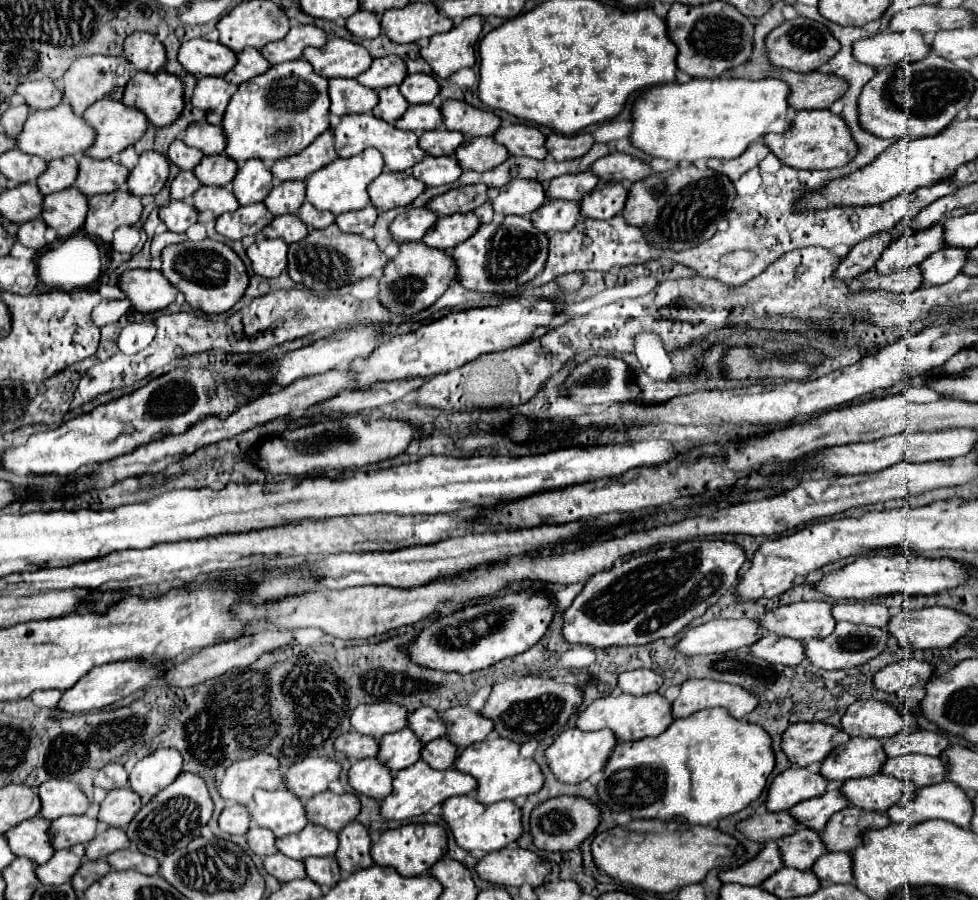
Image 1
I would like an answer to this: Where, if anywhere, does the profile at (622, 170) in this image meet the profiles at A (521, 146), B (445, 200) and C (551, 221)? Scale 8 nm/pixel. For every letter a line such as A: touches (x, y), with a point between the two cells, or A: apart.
A: apart
B: apart
C: apart

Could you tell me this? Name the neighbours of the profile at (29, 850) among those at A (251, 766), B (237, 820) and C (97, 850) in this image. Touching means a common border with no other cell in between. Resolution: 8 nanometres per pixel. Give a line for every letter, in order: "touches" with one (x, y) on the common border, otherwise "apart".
A: apart
B: apart
C: apart

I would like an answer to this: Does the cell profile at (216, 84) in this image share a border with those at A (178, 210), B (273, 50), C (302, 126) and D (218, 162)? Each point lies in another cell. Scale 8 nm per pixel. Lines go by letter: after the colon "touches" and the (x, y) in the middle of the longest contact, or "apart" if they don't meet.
A: apart
B: apart
C: touches (228, 105)
D: apart

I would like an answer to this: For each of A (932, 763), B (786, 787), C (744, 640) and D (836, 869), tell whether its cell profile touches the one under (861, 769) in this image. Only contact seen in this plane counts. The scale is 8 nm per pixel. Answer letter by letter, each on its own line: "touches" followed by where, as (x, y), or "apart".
A: touches (883, 764)
B: touches (823, 775)
C: apart
D: apart

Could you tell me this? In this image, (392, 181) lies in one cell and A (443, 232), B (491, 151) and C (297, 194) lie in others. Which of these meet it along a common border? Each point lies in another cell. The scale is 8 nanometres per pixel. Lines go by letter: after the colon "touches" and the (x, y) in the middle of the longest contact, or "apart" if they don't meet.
A: apart
B: apart
C: apart

